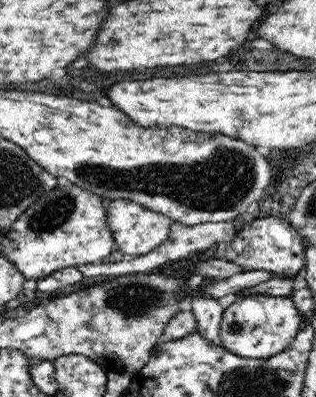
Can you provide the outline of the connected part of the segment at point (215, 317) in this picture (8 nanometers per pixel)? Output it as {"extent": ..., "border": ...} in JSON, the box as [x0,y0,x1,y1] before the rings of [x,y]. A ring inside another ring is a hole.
{"extent":[191,296,226,348],"border":[[[195,296],[192,299],[191,312],[195,318],[196,333],[213,348],[223,348],[220,329],[226,308],[216,298]]]}

